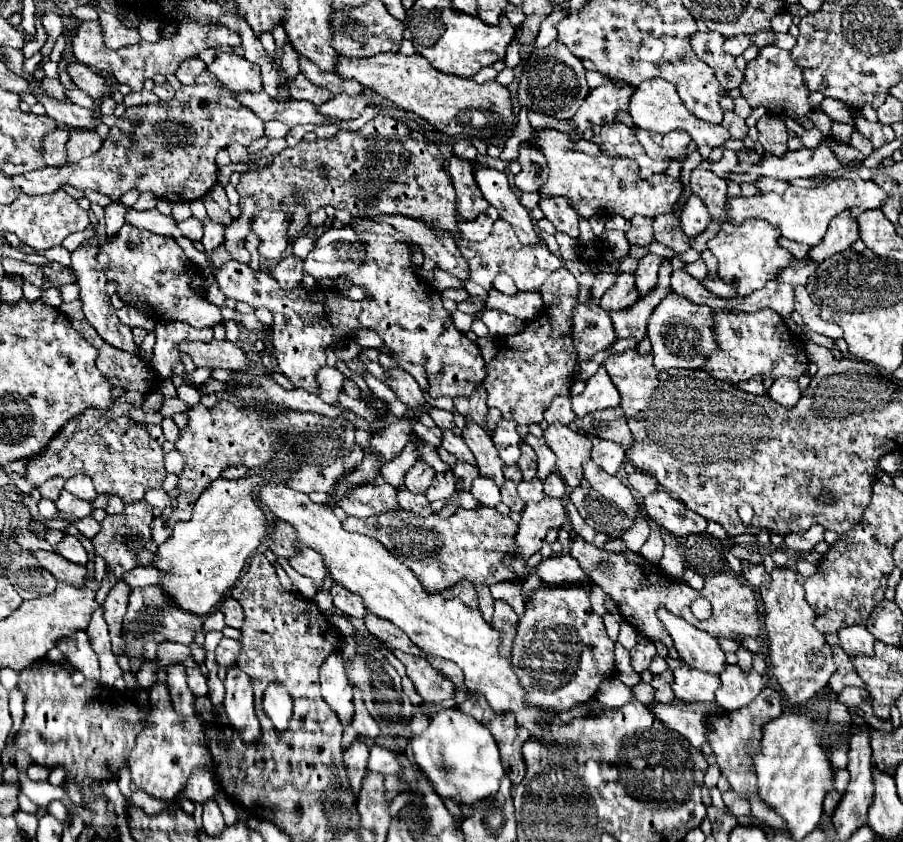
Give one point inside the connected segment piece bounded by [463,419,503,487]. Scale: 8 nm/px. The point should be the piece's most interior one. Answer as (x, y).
(477, 439)

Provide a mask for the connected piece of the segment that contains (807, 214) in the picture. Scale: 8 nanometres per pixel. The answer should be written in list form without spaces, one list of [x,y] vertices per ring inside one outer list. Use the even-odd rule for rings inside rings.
[[[847,171],[843,177],[833,179],[829,185],[823,187],[811,187],[811,189],[801,189],[801,187],[787,187],[783,195],[777,193],[765,193],[765,195],[755,195],[755,197],[737,197],[729,199],[727,205],[727,221],[733,225],[739,225],[751,217],[765,219],[771,225],[779,227],[783,237],[805,243],[805,245],[819,245],[823,241],[823,235],[827,231],[829,221],[839,215],[841,211],[851,209],[853,217],[859,217],[867,209],[877,209],[885,201],[883,189],[873,183],[873,181],[863,181],[857,171]]]

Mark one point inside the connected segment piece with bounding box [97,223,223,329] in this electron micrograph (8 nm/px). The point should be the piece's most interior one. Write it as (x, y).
(152, 273)

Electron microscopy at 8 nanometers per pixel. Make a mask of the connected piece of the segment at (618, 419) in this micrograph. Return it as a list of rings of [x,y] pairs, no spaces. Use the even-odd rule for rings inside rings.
[[[613,407],[613,409],[603,409],[603,411],[593,411],[585,417],[577,417],[575,425],[593,437],[599,439],[607,439],[607,441],[615,441],[619,443],[623,449],[631,447],[631,431],[627,427],[627,419],[623,415],[621,407]]]

